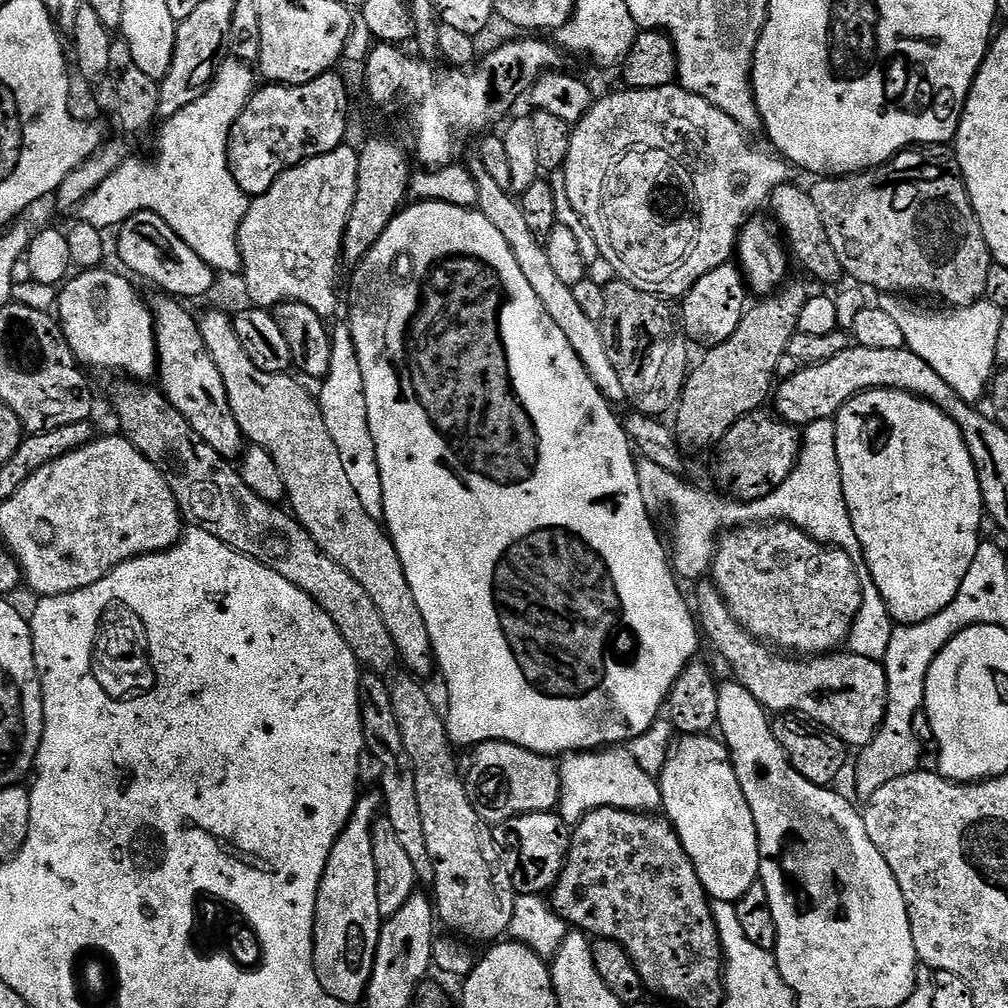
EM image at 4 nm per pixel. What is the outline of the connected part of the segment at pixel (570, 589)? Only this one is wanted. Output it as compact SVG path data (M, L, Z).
M421 200L421 201L419 201L419 202L412 202L412 203L409 203L409 204L408 204L408 205L407 205L407 207L405 207L405 208L404 208L404 209L403 209L403 210L401 210L401 211L399 211L399 212L397 212L397 213L396 213L396 216L395 216L395 217L394 217L394 218L393 218L393 219L392 219L392 221L391 221L391 222L390 222L390 226L386 226L386 230L385 230L385 231L384 231L384 232L383 232L383 233L382 233L382 235L380 235L380 237L379 237L379 238L378 238L378 242L374 242L374 246L373 246L373 248L372 248L372 249L371 249L371 250L369 250L369 253L368 253L368 254L366 254L366 255L365 255L365 256L364 256L364 258L363 258L363 260L361 260L361 261L360 261L360 263L359 263L359 264L357 264L357 265L355 265L355 268L354 268L354 271L353 271L353 272L356 272L356 273L354 273L354 274L353 274L353 276L352 276L352 289L350 289L350 290L349 290L349 292L348 292L348 304L349 304L349 306L350 306L350 307L352 307L352 309L350 309L350 310L349 310L349 312L348 312L348 315L346 315L346 316L347 316L347 319L348 319L348 320L349 320L349 321L350 321L350 325L351 325L351 328L352 328L352 334L353 334L353 340L354 340L354 346L355 346L355 347L356 347L356 348L357 348L357 354L358 354L358 362L360 362L360 363L361 363L361 370L362 370L362 381L363 381L363 382L364 382L364 383L365 383L365 394L366 394L366 410L368 410L368 411L369 411L369 428L370 428L370 434L372 434L372 435L373 435L373 440L374 440L374 446L375 446L375 447L376 447L376 448L377 448L377 462L378 462L378 470L379 470L379 471L380 471L380 472L381 472L381 484L382 484L382 498L383 498L383 499L384 499L384 516L383 516L383 519L382 519L382 520L383 520L383 523L384 523L384 524L385 524L385 525L386 525L386 531L387 531L387 533L388 533L388 535L389 535L389 536L391 536L391 537L392 537L392 545L394 545L394 547L395 547L395 548L396 548L396 549L397 549L397 550L398 550L398 558L399 558L399 559L400 559L400 561L401 561L401 562L402 562L402 570L403 570L403 571L404 571L404 573L405 573L405 574L406 574L406 582L410 582L410 590L411 590L411 591L412 591L412 593L413 593L413 594L414 594L414 602L418 602L418 610L422 610L422 622L426 622L426 630L427 630L427 631L428 631L428 633L429 633L429 634L430 634L430 642L431 642L431 643L432 643L432 655L433 655L433 657L434 657L434 660L435 660L435 663L436 663L436 664L437 664L437 665L438 665L438 672L441 672L441 674L442 674L442 675L444 675L444 684L445 684L445 686L446 686L446 687L448 687L448 712L447 712L447 708L446 708L446 723L447 723L447 726L448 726L448 739L449 739L449 740L451 740L451 741L452 741L452 743L453 743L453 745L456 745L456 746L460 746L460 744L469 744L469 746L475 746L475 745L477 745L477 744L485 744L485 743L486 743L486 742L490 742L490 741L491 741L491 740L501 740L501 741L502 741L502 742L510 742L510 743L511 743L511 744L513 744L513 745L514 745L514 746L522 746L522 747L523 747L523 748L525 748L525 749L526 749L526 750L530 750L530 751L531 751L531 752L536 752L536 753L538 753L538 755L540 755L540 756L547 756L547 757L549 757L549 758L560 758L560 757L563 757L563 756L564 756L564 755L565 755L565 754L571 754L571 753L573 753L573 752L590 752L590 751L593 751L593 750L603 750L603 749L605 749L605 748L607 748L607 747L609 747L609 746L624 746L624 745L627 745L627 744L628 744L628 743L629 743L629 742L631 742L631 741L632 741L632 740L633 740L633 739L634 739L634 738L638 738L638 737L639 737L639 736L641 736L641 735L642 735L642 734L646 734L646 730L650 730L650 726L651 726L651 725L652 725L652 724L655 724L655 723L657 723L657 720L658 720L658 717L659 717L659 716L656 716L656 715L658 715L658 714L659 714L659 712L660 712L660 715L661 715L661 712L662 712L662 709L663 709L663 708L664 708L664 707L665 707L665 704L666 704L666 701L667 701L667 699L668 699L668 695L669 695L669 694L670 694L670 690L671 690L671 689L672 689L672 687L673 687L673 686L674 686L674 682L675 682L675 681L676 681L676 679L677 679L677 678L678 678L678 674L682 674L682 670L683 670L683 669L684 669L684 668L685 668L685 666L686 666L686 665L688 665L688 664L690 664L690 663L693 663L693 660L694 660L694 657L695 657L695 656L692 656L692 655L694 655L694 654L695 654L695 652L696 652L696 651L698 651L698 650L699 650L699 648L700 648L700 644L701 644L701 645L702 645L702 636L701 636L701 633L700 633L700 632L699 632L699 631L698 631L698 620L697 620L697 617L696 617L696 616L695 616L695 615L694 615L694 612L693 612L693 609L692 609L692 608L691 608L691 607L690 607L690 604L689 604L689 601L688 601L688 604L687 604L687 602L686 602L686 601L684 601L684 596L683 596L683 594L682 594L682 593L680 593L680 588L679 588L679 586L680 586L680 587L681 587L681 585L680 585L680 584L679 584L679 583L678 583L678 577L677 577L677 575L676 575L676 573L675 573L675 571L674 571L674 569L673 569L673 567L672 567L672 565L671 565L671 563L670 563L670 552L669 552L669 549L668 549L668 548L667 548L667 547L666 547L666 544L665 544L665 541L664 541L664 544L663 544L663 542L662 542L662 541L660 541L660 536L659 536L659 534L658 534L658 533L656 533L656 528L655 528L655 526L654 526L654 525L652 525L652 516L651 516L651 514L650 514L650 513L648 513L648 512L651 512L651 511L650 511L650 505L649 505L649 504L648 504L648 503L647 503L647 502L646 502L646 501L644 501L644 495L643 495L643 494L642 494L642 486L641 486L641 485L640 485L640 483L639 483L639 482L638 482L638 470L637 470L637 469L636 469L636 465L637 465L637 463L638 463L638 460L637 460L637 457L636 457L636 456L635 456L635 455L634 455L634 445L633 445L633 443L632 443L632 441L631 441L631 440L629 440L629 438L628 438L628 433L627 433L627 432L625 432L625 431L624 431L624 426L623 426L623 423L622 423L622 420L621 420L621 417L620 417L620 416L619 416L619 415L618 415L618 416L617 416L617 417L616 417L616 416L615 416L615 414L614 414L614 413L612 413L612 411L614 411L614 408L613 408L613 405L612 405L612 404L611 404L611 403L610 403L610 402L609 402L609 400L608 400L608 399L606 399L606 398L605 398L605 397L604 397L604 395L602 395L602 394L601 394L601 392L600 392L600 391L599 391L599 390L598 390L598 386L594 386L594 382L593 382L593 381L592 381L592 379L591 379L591 378L590 378L590 374L586 374L586 370L585 370L585 369L584 369L584 367L583 367L583 366L582 366L582 362L581 362L581 361L580 361L580 359L579 359L579 358L578 358L578 354L574 354L574 346L570 346L570 342L566 342L566 334L562 334L562 330L558 330L558 326L557 326L557 325L556 325L556 324L555 324L555 323L554 323L554 318L550 318L550 314L546 314L546 306L542 306L542 302L538 302L538 294L534 294L534 290L533 290L533 288L532 288L532 287L531 287L531 286L530 286L530 282L526 282L526 277L524 277L524 276L523 276L523 275L522 275L522 270L521 270L521 268L519 268L519 266L518 266L518 261L516 261L516 260L515 260L515 259L514 259L514 253L513 253L513 252L512 252L512 251L510 251L510 245L508 245L508 244L507 244L507 243L506 243L506 238L502 238L502 234L501 234L501 232L499 232L499 231L498 231L498 230L497 230L497 228L495 228L495 227L494 227L494 226L493 226L493 224L491 224L491 222L490 222L490 218L486 218L486 217L485 217L485 216L483 216L483 214L481 214L481 213L480 213L480 211L478 211L478 210L477 210L477 209L476 209L476 208L463 208L463 207L462 207L462 206L454 206L454 205L453 205L453 204L447 204L447 203L446 203L446 202L438 202L438 201L437 201L437 200Z

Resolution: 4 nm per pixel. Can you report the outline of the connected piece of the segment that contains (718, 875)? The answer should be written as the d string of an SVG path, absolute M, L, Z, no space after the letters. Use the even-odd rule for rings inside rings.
M711 735L680 736L669 745L667 758L658 774L661 807L665 817L674 825L687 856L694 862L699 881L713 901L740 900L750 886L757 883L760 875L760 847L753 811L742 793L737 772L731 763L728 747Z

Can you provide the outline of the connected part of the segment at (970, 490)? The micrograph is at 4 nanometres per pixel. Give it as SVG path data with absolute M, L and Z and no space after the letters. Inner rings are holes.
M875 388L869 392L860 392L853 400L847 400L840 411L836 413L836 449L838 450L838 470L842 470L842 494L846 494L846 506L850 510L850 522L854 522L854 534L858 534L858 542L862 546L862 554L864 559L862 561L863 567L868 567L867 575L874 582L876 592L880 596L880 601L886 606L889 617L897 625L901 624L917 624L918 622L926 622L926 618L934 618L934 614L938 614L942 610L946 610L946 606L950 606L950 602L954 602L954 594L958 594L958 586L962 586L962 578L966 574L966 570L970 570L970 562L974 562L974 554L978 554L978 546L982 543L982 536L980 536L980 523L986 520L986 513L984 511L984 499L982 498L982 490L978 482L978 474L974 466L974 458L970 458L970 450L966 450L966 442L964 435L960 433L960 427L948 417L938 406L934 406L929 400L923 400L920 396L911 396L909 392L899 392L893 388Z

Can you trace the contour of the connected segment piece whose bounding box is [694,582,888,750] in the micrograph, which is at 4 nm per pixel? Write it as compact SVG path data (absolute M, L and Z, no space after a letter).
M700 582L695 588L694 612L702 625L703 639L707 643L709 640L713 650L728 663L729 670L736 675L735 683L750 690L769 713L795 714L834 733L853 750L865 748L876 737L888 705L888 683L881 661L855 656L847 650L839 654L789 658L751 636L732 617L715 584Z

